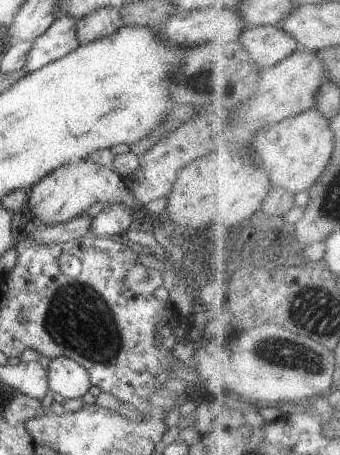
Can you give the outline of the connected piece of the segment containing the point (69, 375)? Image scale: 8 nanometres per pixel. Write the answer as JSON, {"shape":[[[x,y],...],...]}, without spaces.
{"shape":[[[65,356],[52,359],[46,372],[48,389],[53,393],[59,393],[64,399],[83,397],[92,385],[88,371]]]}

